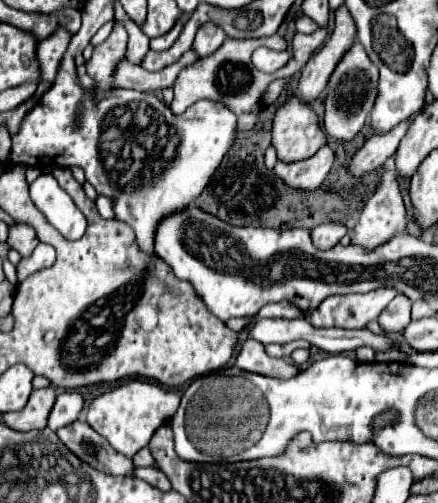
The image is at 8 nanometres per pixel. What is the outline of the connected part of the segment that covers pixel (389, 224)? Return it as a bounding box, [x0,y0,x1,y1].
[352,157,406,249]

